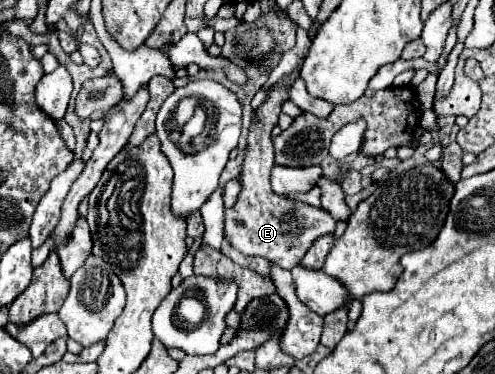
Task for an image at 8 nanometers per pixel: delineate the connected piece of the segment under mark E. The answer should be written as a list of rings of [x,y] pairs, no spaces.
[[[293,70],[291,74],[283,76],[277,84],[273,84],[271,90],[267,92],[265,102],[253,112],[245,158],[239,172],[241,192],[233,208],[225,210],[225,238],[229,238],[229,242],[239,252],[247,256],[263,256],[269,262],[281,266],[283,270],[293,270],[303,260],[307,250],[313,246],[315,238],[335,232],[335,220],[329,214],[323,214],[323,208],[315,210],[315,206],[307,206],[303,202],[271,194],[269,184],[269,172],[273,168],[271,130],[277,126],[281,106],[285,100],[289,100],[289,88],[297,80],[299,72],[301,70]]]

